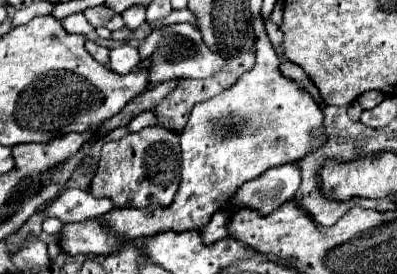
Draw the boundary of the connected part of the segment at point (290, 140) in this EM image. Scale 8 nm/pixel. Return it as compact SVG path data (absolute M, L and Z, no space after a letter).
M259 17L255 19L255 35L257 53L253 69L243 73L235 85L223 89L219 95L197 103L179 133L183 169L173 203L169 207L113 209L105 217L65 223L57 239L67 255L115 255L121 247L163 231L201 231L211 215L219 211L243 183L255 179L269 167L295 163L327 141L325 119L319 105L307 91L299 89L293 79L281 73L281 61Z

